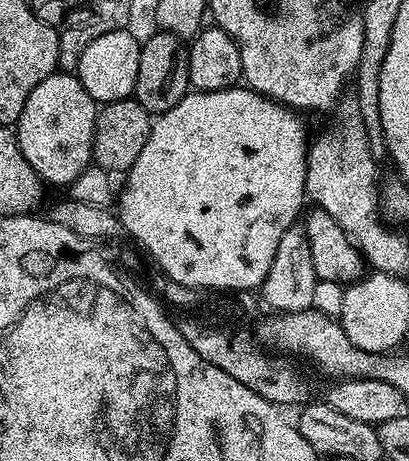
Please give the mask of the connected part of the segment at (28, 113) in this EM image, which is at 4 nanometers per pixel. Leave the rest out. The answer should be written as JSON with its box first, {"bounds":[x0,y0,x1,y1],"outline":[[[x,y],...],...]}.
{"bounds":[17,71,97,187],"outline":[[[56,71],[41,83],[37,83],[29,99],[25,99],[25,107],[17,122],[17,140],[21,147],[21,155],[29,159],[29,167],[33,167],[33,171],[37,171],[37,175],[48,186],[70,187],[77,177],[93,164],[93,139],[97,118],[97,102],[89,95],[89,91],[85,91],[78,76],[75,73]]]}

